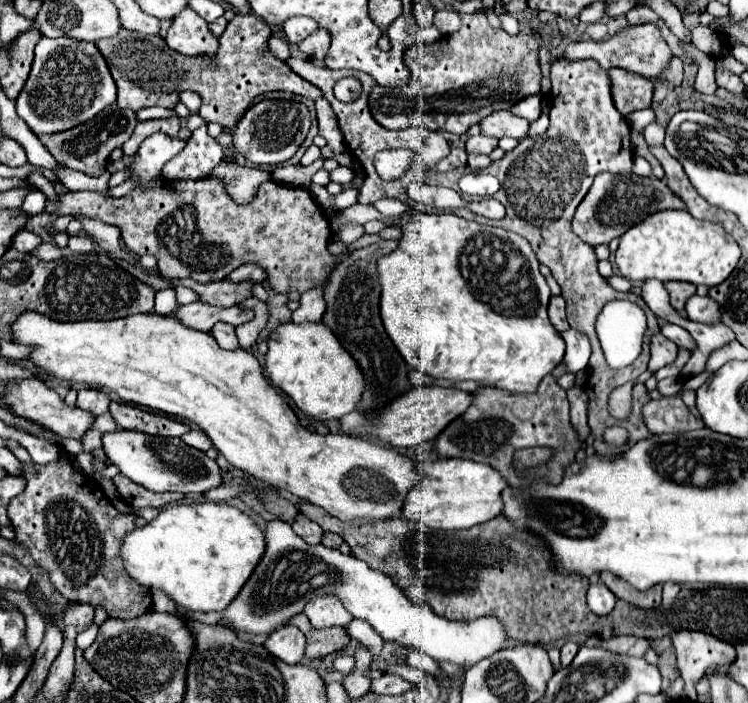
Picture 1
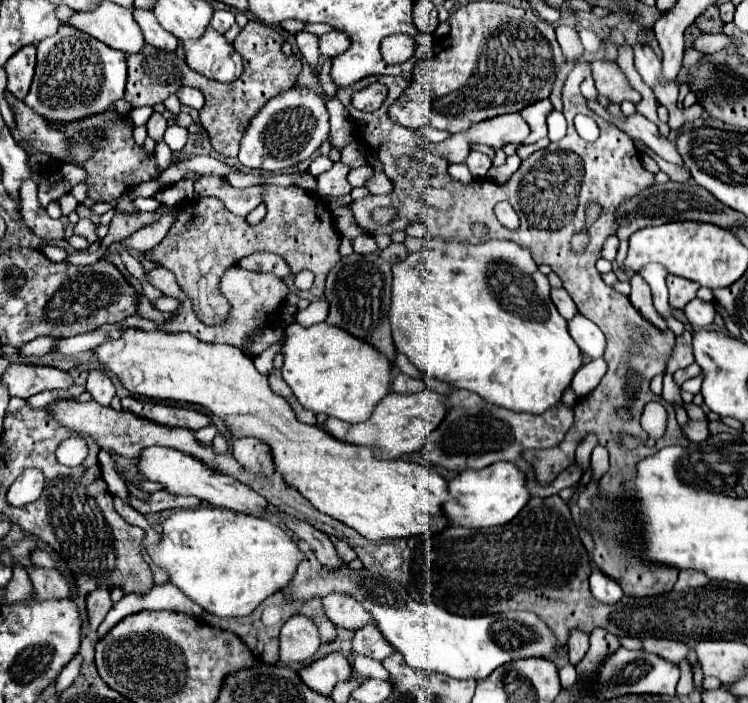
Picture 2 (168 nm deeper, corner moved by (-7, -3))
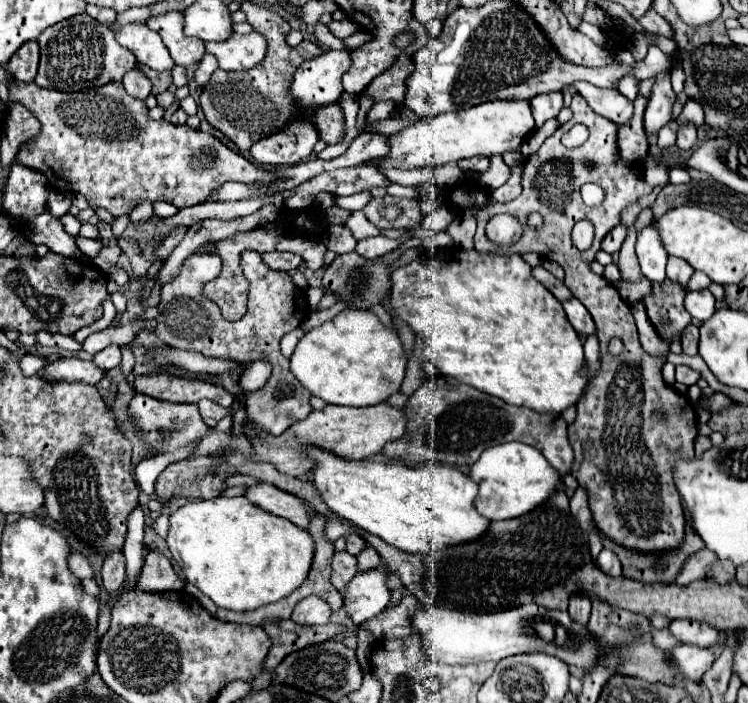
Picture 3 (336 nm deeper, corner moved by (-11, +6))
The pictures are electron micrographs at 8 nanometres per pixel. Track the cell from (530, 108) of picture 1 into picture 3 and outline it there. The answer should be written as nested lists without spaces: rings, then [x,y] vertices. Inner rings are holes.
[[[544,93],[534,97],[532,101],[532,115],[536,119],[536,127],[542,127],[548,119],[554,119],[562,109],[562,93]]]

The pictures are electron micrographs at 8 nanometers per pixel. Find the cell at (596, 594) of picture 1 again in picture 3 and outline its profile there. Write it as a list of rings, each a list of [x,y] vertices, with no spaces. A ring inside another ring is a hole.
[[[602,549],[598,555],[598,565],[600,569],[610,575],[610,577],[620,577],[622,575],[622,563],[616,557],[616,553],[612,553],[610,549]]]

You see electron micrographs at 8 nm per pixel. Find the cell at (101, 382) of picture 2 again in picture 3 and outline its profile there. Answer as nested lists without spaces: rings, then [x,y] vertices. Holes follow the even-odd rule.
[[[108,345],[106,349],[98,351],[94,355],[94,363],[104,369],[104,371],[110,371],[112,367],[116,367],[120,363],[120,347],[118,345]]]

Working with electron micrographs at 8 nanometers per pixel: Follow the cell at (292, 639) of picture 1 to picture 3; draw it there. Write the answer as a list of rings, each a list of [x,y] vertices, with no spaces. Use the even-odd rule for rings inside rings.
[[[320,597],[302,599],[292,613],[292,621],[298,625],[326,625],[330,621],[332,609]]]

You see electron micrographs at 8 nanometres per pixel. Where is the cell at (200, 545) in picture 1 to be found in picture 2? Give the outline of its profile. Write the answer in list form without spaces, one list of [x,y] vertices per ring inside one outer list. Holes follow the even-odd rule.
[[[196,508],[196,510],[178,510],[164,522],[164,532],[160,542],[150,546],[148,552],[154,564],[168,574],[168,580],[182,590],[192,602],[202,606],[214,616],[246,616],[250,614],[264,598],[284,588],[302,560],[292,536],[288,536],[280,526],[250,516],[232,512],[228,508]]]

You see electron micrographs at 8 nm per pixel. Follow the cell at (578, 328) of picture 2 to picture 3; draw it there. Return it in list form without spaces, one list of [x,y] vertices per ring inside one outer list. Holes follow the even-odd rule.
[[[568,299],[568,301],[562,301],[562,307],[568,315],[568,321],[572,323],[572,327],[580,333],[580,335],[592,335],[596,331],[594,323],[592,323],[592,317],[588,313],[588,309],[578,301],[578,299]]]

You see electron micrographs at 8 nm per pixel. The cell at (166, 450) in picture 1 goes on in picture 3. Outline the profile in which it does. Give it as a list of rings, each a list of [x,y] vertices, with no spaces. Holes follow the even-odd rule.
[[[262,483],[262,485],[254,485],[254,489],[248,487],[246,499],[268,513],[274,513],[292,521],[300,529],[308,529],[310,525],[310,517],[304,501],[300,501],[298,497],[292,497],[292,493],[276,489],[274,485]]]

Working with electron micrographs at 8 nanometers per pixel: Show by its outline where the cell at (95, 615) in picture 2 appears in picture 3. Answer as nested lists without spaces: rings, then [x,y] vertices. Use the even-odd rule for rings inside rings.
[[[122,551],[110,553],[104,559],[104,567],[102,567],[102,587],[108,593],[116,593],[124,579],[126,579],[126,559],[124,559],[124,553]]]

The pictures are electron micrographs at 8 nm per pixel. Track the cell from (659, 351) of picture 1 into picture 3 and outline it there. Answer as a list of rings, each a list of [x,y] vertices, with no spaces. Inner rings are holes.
[[[690,323],[682,333],[682,349],[686,355],[698,355],[698,327]]]

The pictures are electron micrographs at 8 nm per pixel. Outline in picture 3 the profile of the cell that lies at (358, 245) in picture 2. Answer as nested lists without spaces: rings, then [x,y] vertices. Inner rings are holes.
[[[407,231],[400,239],[392,240],[378,235],[378,237],[370,237],[370,239],[364,239],[356,245],[356,253],[364,259],[372,259],[372,257],[380,257],[384,253],[390,253],[394,251],[398,245],[404,243],[408,239],[411,239],[412,232]]]

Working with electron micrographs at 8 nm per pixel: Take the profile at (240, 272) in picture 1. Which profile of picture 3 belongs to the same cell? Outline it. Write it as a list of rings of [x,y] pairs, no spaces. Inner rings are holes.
[[[272,251],[272,253],[264,253],[262,255],[264,263],[272,269],[278,269],[278,271],[296,271],[302,263],[302,257],[296,255],[296,253],[280,253],[280,251]]]

